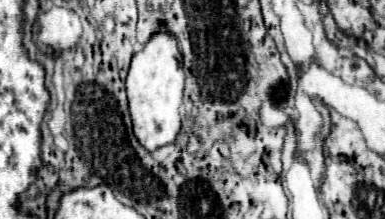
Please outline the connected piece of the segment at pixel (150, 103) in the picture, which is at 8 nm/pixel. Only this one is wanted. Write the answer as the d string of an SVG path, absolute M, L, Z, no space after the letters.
M155 32L149 42L133 54L129 74L125 78L129 112L133 120L133 132L143 148L153 152L159 146L171 144L181 128L181 98L185 88L185 72L177 40L167 32Z

